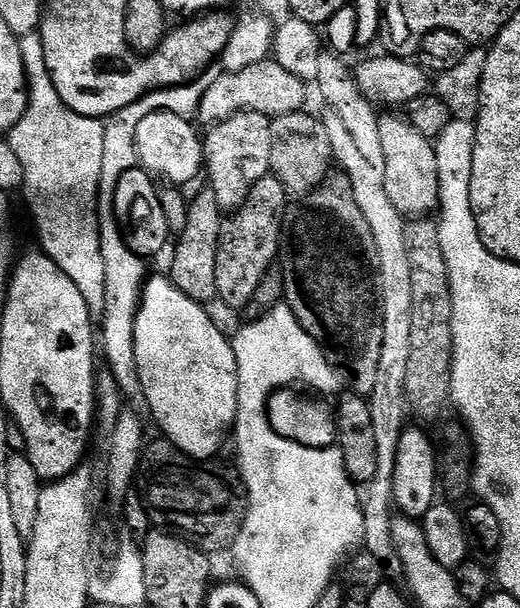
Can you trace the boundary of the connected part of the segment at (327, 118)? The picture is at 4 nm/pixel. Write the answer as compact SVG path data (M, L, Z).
M332 52L325 53L322 64L318 64L318 76L315 85L320 86L320 98L324 101L322 121L330 136L330 148L333 159L339 169L350 180L350 188L354 192L354 200L358 208L362 208L362 216L366 216L366 224L370 224L370 236L374 236L374 248L378 248L378 264L380 265L380 311L382 312L382 360L378 360L378 381L374 384L374 392L370 395L368 407L374 424L374 440L378 443L378 468L374 471L374 480L363 483L359 487L360 507L364 513L363 549L368 549L382 565L388 569L388 574L397 580L403 579L404 569L402 560L398 560L398 552L394 548L394 532L392 519L394 517L394 464L398 444L402 440L402 432L409 425L410 407L406 384L406 363L410 360L410 320L414 308L414 295L410 285L410 260L406 252L406 219L394 208L390 196L386 196L386 156L382 152L382 139L378 137L381 115L376 114L377 107L369 102L356 88L353 71L343 57Z

